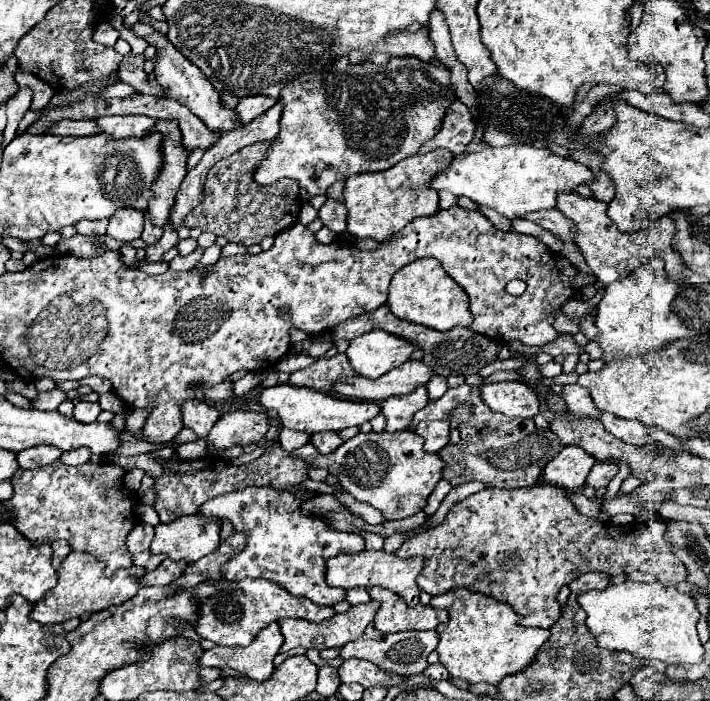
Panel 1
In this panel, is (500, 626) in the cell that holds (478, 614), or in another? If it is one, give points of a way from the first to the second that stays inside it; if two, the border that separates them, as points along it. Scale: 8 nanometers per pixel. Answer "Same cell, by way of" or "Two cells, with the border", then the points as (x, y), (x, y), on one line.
Same cell, by way of (486, 630)

